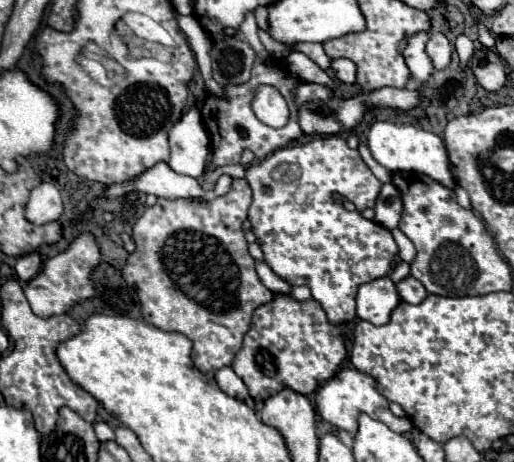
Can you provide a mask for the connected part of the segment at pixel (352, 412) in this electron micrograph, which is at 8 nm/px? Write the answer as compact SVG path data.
M345 368L341 372L335 374L335 378L327 380L317 396L315 396L315 404L317 404L317 412L323 420L327 420L329 424L333 424L335 428L339 430L347 430L347 432L355 432L357 430L357 418L361 412L369 414L371 418L375 420L381 420L383 424L387 424L393 432L399 432L399 434L405 434L405 432L411 432L413 424L407 420L407 418L397 418L391 414L389 410L389 402L375 390L375 380L355 368Z

